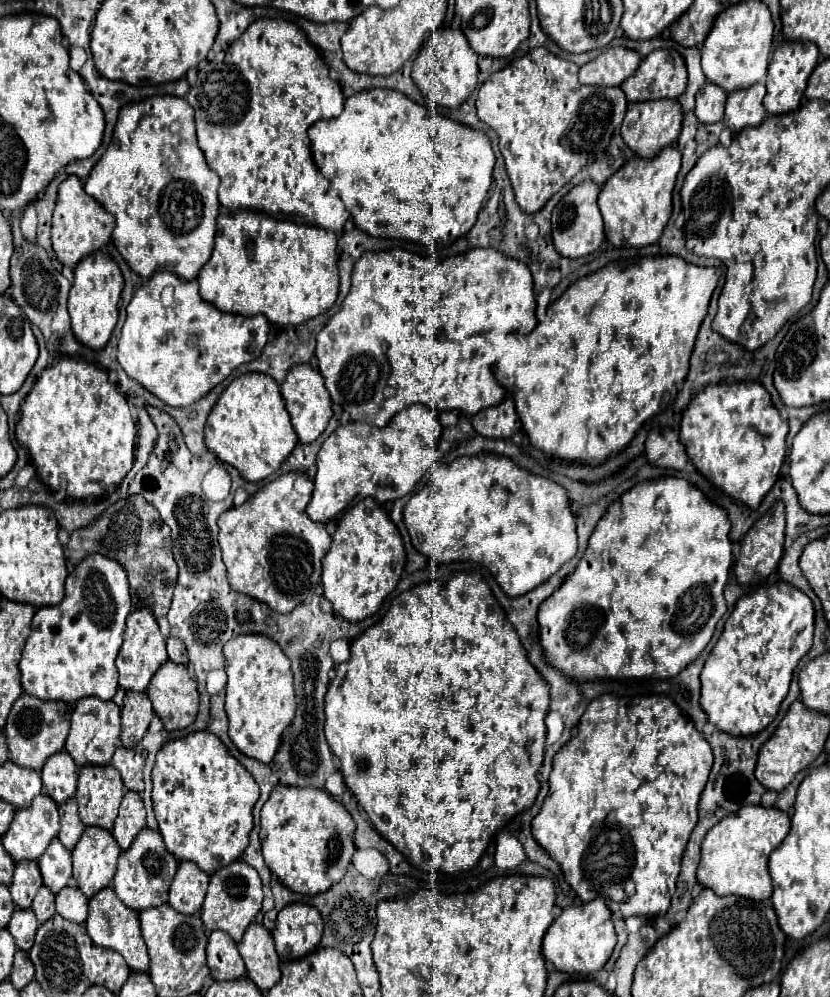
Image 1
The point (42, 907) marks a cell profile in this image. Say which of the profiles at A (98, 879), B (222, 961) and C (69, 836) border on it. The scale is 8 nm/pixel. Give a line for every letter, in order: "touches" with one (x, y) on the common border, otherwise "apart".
A: apart
B: apart
C: apart

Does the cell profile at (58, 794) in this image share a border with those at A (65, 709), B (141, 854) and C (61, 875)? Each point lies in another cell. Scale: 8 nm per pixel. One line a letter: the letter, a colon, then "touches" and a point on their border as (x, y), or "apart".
A: touches (49, 757)
B: apart
C: apart

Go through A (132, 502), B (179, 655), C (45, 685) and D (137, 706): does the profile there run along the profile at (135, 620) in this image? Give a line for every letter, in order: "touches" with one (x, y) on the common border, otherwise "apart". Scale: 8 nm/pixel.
A: touches (147, 609)
B: touches (166, 649)
C: touches (119, 649)
D: touches (135, 691)

